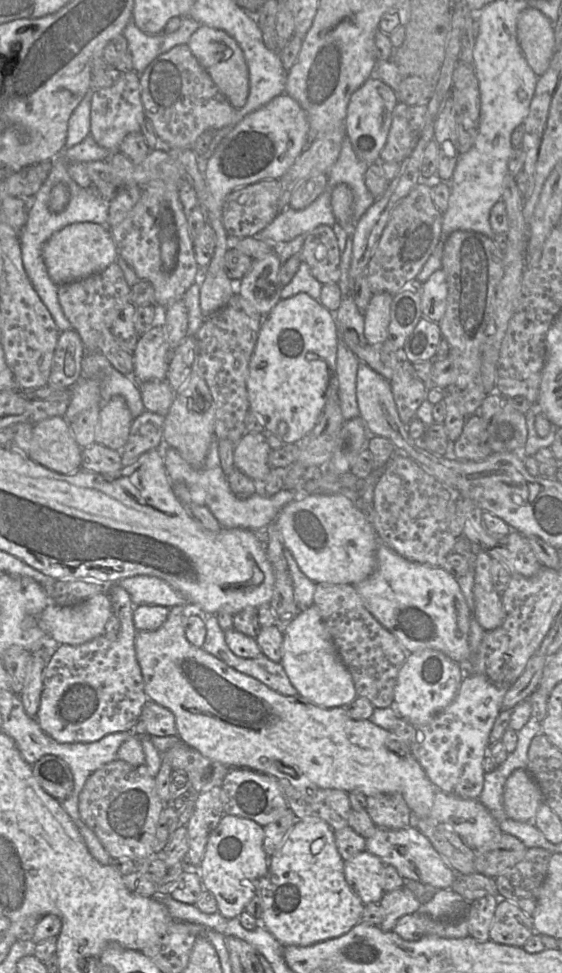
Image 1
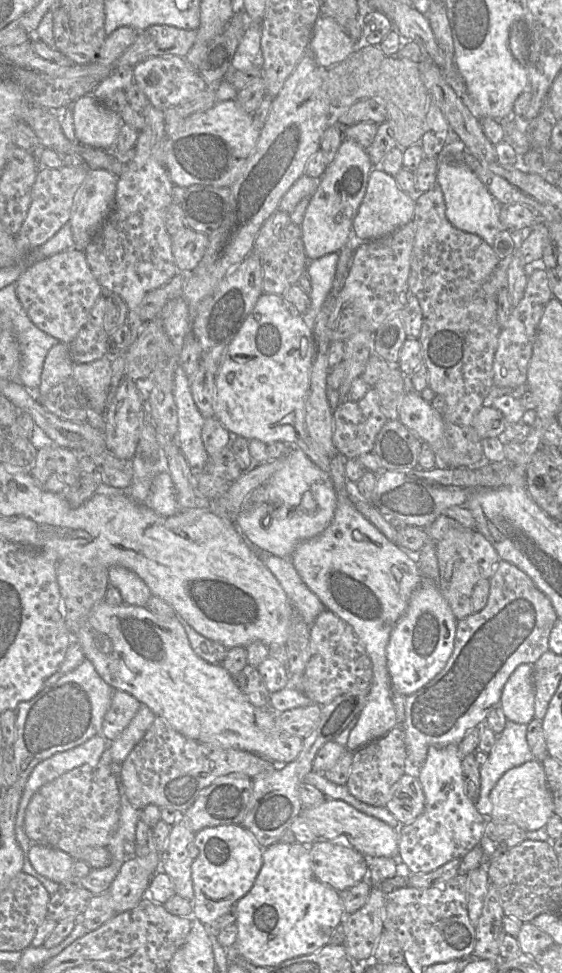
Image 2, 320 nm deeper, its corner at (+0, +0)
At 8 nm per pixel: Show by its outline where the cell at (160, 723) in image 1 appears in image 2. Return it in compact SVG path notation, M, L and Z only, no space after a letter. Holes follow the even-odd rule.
M115 689L103 720L101 735L108 742L115 740L129 725L140 706L141 703L132 695Z

